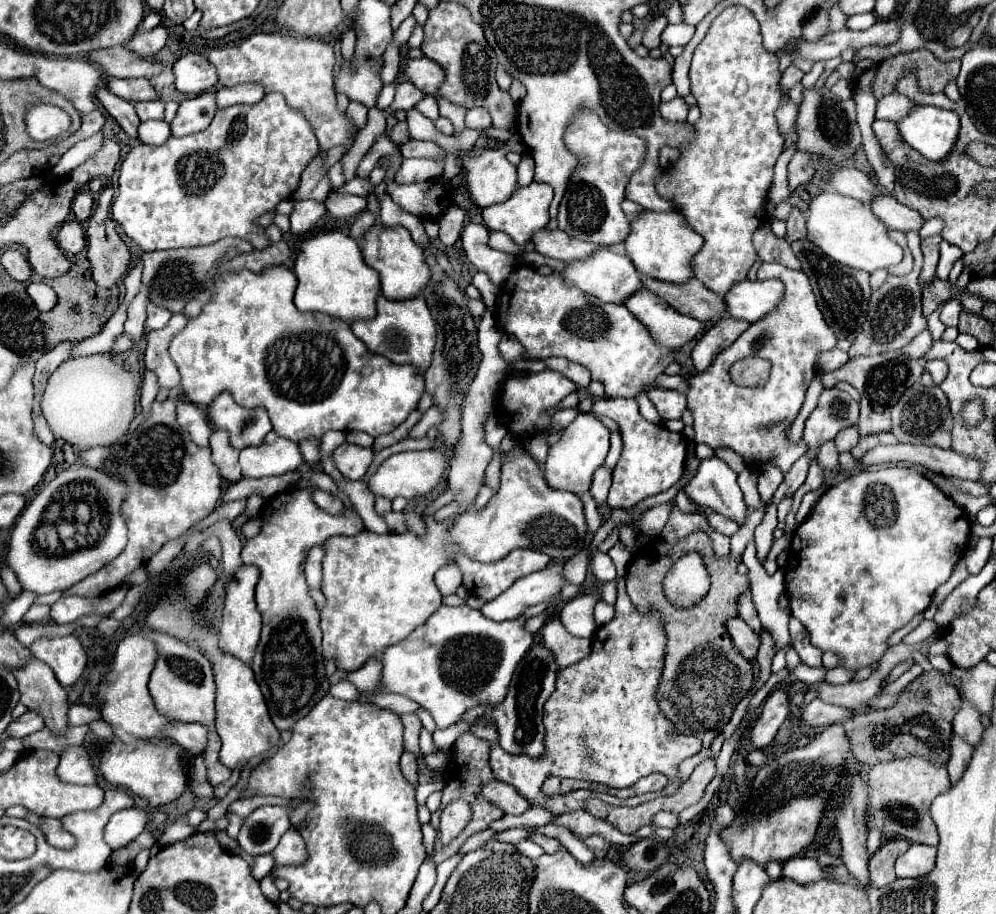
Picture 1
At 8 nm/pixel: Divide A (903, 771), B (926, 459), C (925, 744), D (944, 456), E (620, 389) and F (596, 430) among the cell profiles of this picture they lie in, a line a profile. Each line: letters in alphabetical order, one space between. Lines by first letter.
A
B D
C
E
F

